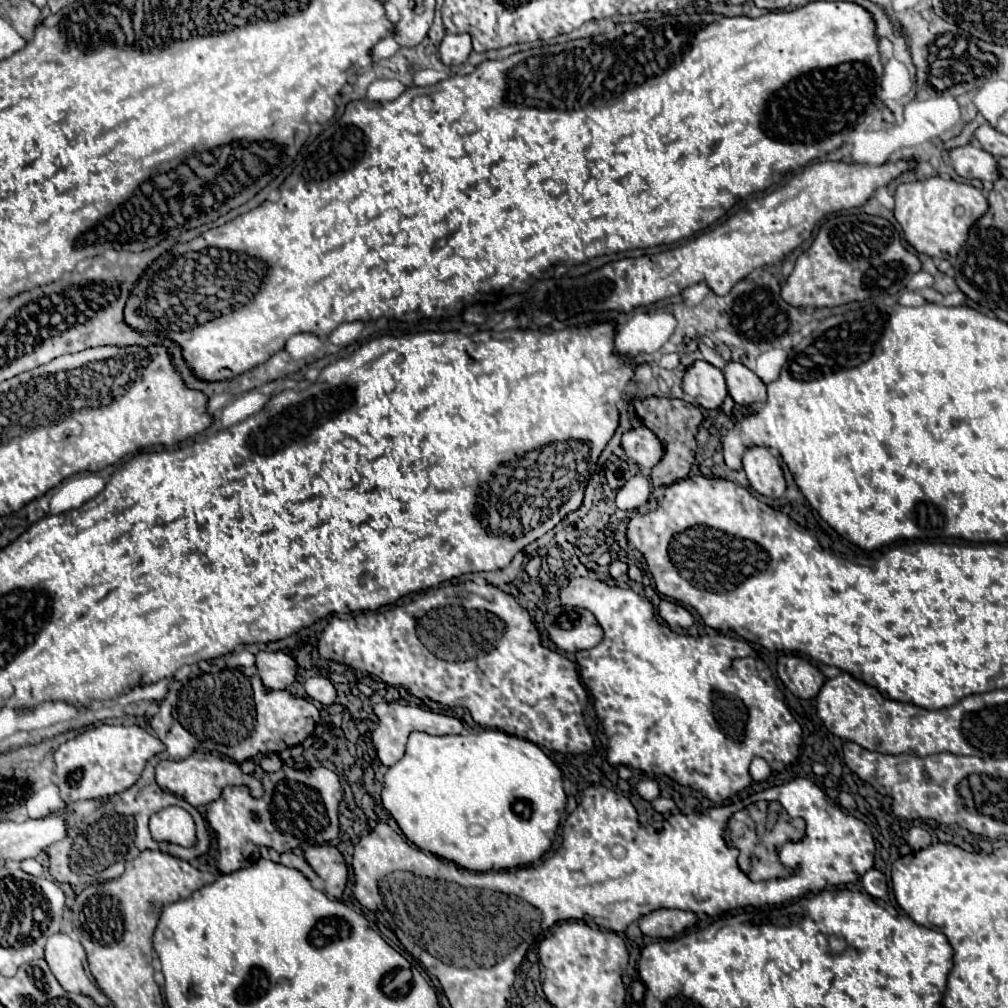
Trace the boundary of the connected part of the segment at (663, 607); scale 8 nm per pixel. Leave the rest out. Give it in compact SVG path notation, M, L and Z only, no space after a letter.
M662 600L662 602L660 602L658 614L662 616L662 620L664 620L672 630L674 630L674 628L690 628L690 626L694 624L694 618L692 618L692 614L690 614L686 608L682 608L682 606L674 604L674 602L668 602L668 600Z

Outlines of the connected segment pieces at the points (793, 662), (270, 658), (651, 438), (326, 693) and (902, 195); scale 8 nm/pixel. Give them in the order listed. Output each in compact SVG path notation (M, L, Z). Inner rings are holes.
M780 656L776 672L782 684L798 698L814 698L824 684L822 672L798 656Z
M258 652L256 668L268 690L286 690L296 680L296 662L284 652Z
M646 426L626 432L622 436L622 448L624 448L626 456L632 462L636 462L644 472L650 472L664 456L664 448L662 448L660 440Z
M324 676L308 678L304 682L304 688L312 700L320 700L320 702L334 702L336 700L336 690L334 690L332 682Z
M940 176L928 178L924 182L900 184L896 188L894 200L894 216L900 222L906 240L916 248L916 252L930 258L944 258L944 254L956 256L960 252L960 246L964 246L972 224L980 220L988 210L988 200L982 190L974 188L972 184L944 180Z

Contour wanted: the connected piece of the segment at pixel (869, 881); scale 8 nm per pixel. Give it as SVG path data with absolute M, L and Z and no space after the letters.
M874 868L862 876L862 886L872 898L886 898L886 894L888 894L886 876Z

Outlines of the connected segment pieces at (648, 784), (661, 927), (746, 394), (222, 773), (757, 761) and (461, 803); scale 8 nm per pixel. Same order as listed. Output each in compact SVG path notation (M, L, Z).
M643 779L636 786L636 793L647 801L653 801L659 796L659 785L651 779Z
M654 910L652 914L646 914L644 918L640 918L640 930L646 936L652 938L672 938L676 934L680 934L682 930L690 928L692 924L696 924L696 914L694 912L684 912L684 910Z
M730 362L724 370L728 394L740 406L754 406L766 402L766 384L744 364Z
M194 752L186 760L180 760L180 762L164 760L164 762L160 762L156 766L156 782L158 782L158 786L162 790L168 790L168 792L184 798L192 806L206 806L206 804L214 802L216 798L220 798L220 792L222 792L224 786L228 786L228 784L250 784L250 777L254 776L244 774L236 762L230 762L230 760L220 758L220 756L214 756L214 754L204 754L204 752Z
M754 758L750 764L750 774L756 782L764 782L770 776L770 766L762 758Z
M484 730L478 734L458 734L458 736L430 736L426 732L412 732L408 738L406 754L400 762L396 762L392 768L384 774L384 790L382 790L382 804L392 814L392 818L398 822L404 836L414 842L420 850L428 850L440 858L446 858L466 870L474 872L490 872L490 870L504 870L514 866L526 866L542 858L544 852L550 850L552 840L556 836L560 816L566 810L566 792L562 786L562 772L560 768L530 740L518 738L512 734L506 734L502 730Z

